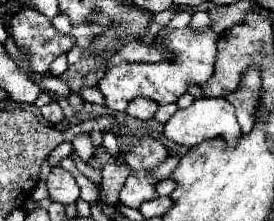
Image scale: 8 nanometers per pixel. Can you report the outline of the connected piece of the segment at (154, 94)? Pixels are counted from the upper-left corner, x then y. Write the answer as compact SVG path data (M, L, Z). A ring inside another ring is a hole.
M203 27L199 31L187 29L173 29L163 35L161 45L173 53L171 59L163 59L159 63L121 63L119 67L107 69L105 77L99 81L99 89L105 95L105 103L113 111L125 111L129 101L135 97L147 97L157 101L159 105L175 103L185 91L187 83L193 81L197 85L205 83L213 75L215 55L217 55L217 39L219 35L213 33L213 27Z

